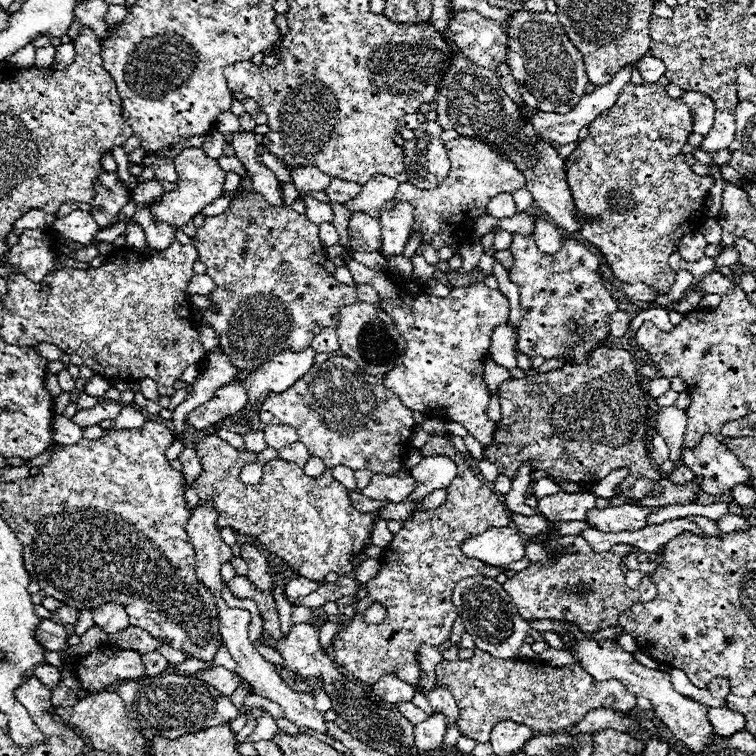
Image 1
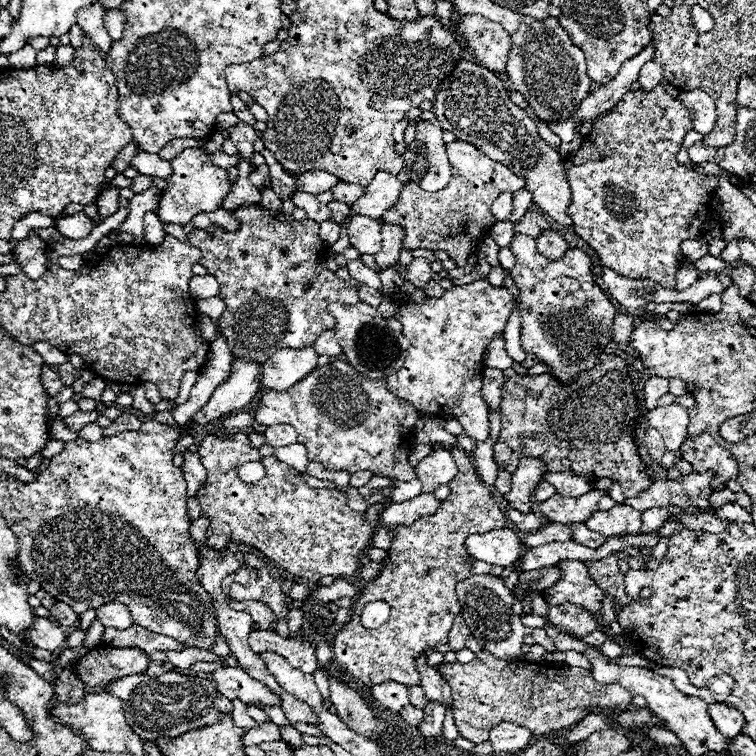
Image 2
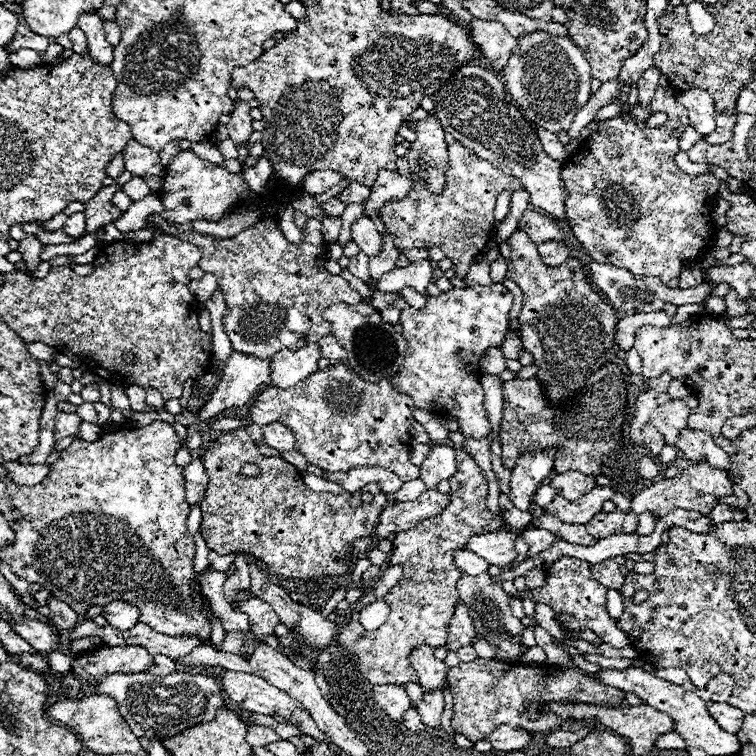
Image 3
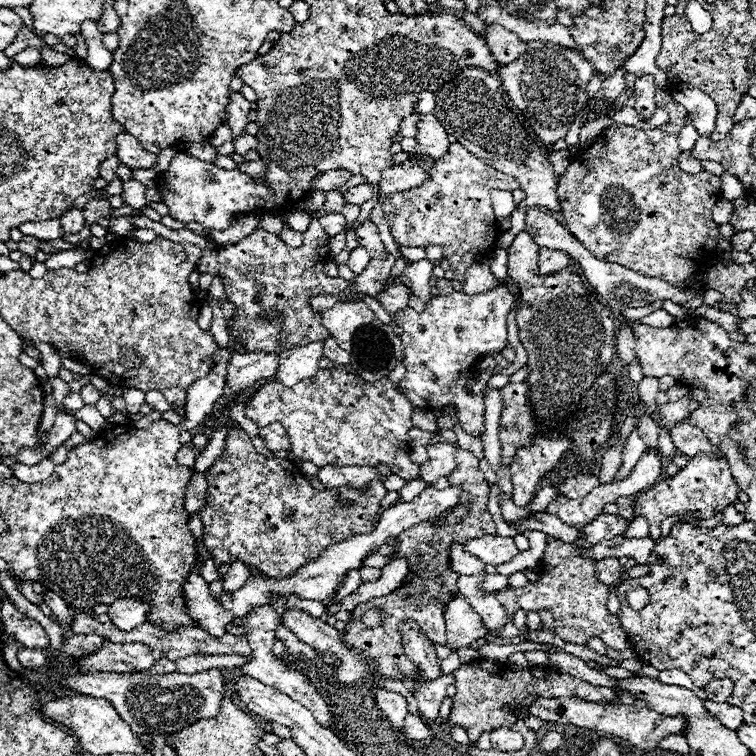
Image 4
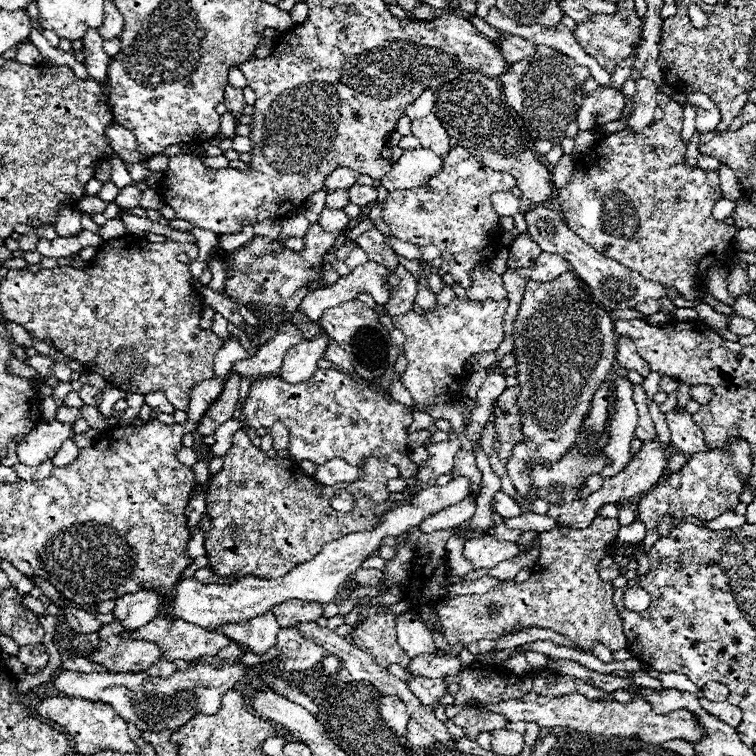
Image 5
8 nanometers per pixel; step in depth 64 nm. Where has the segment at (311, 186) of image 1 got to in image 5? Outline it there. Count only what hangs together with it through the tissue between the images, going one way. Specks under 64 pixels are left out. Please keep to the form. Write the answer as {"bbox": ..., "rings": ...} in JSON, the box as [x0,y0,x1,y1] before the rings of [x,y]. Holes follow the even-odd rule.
{"bbox":[324,168,356,190],"rings":[[[336,168],[328,174],[328,178],[324,180],[324,190],[338,190],[338,188],[350,188],[356,184],[356,172],[350,168]]]}

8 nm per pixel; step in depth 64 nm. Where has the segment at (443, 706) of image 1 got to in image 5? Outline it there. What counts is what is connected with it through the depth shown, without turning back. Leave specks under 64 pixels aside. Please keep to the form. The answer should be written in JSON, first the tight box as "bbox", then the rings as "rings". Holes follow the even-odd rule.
{"bbox":[396,614,434,658],"rings":[[[412,614],[400,616],[396,628],[398,628],[398,644],[410,658],[422,654],[434,654],[434,638],[416,616]]]}

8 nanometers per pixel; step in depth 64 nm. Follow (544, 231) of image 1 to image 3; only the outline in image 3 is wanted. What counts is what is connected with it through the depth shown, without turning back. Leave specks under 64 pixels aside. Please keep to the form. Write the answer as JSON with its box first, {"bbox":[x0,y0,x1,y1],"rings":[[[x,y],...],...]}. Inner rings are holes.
{"bbox":[536,242,570,266],"rings":[[[540,242],[536,244],[538,252],[542,256],[542,262],[546,262],[548,266],[560,266],[562,262],[566,262],[566,258],[570,258],[570,250],[568,246],[560,244],[560,242]]]}

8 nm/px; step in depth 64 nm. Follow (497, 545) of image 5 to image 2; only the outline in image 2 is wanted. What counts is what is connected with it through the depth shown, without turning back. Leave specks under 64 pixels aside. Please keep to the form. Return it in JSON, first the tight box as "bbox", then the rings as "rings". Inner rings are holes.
{"bbox":[466,528,522,566],"rings":[[[496,528],[466,538],[466,552],[492,566],[510,566],[520,558],[522,540],[510,528]]]}

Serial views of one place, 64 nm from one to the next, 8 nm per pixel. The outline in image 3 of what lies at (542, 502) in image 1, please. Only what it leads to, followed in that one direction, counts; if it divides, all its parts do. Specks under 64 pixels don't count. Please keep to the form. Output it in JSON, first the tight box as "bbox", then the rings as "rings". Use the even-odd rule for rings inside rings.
{"bbox":[542,486,616,524],"rings":[[[596,486],[576,502],[562,496],[554,496],[554,500],[548,502],[542,510],[560,518],[566,524],[588,524],[598,512],[602,512],[602,502],[610,500],[614,492],[616,490],[610,486]]]}

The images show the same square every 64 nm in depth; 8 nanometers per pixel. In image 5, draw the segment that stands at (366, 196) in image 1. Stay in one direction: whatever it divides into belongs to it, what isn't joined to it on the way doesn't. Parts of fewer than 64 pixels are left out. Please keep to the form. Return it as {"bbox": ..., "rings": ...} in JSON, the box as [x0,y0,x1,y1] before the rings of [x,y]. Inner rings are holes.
{"bbox":[380,148,442,190],"rings":[[[416,148],[404,150],[404,156],[392,164],[392,170],[380,180],[380,184],[388,190],[408,190],[426,184],[442,166],[442,158],[432,150]]]}

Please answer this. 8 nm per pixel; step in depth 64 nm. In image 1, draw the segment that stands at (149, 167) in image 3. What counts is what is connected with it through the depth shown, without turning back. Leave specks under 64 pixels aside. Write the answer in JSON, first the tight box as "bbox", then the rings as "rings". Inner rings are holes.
{"bbox":[142,154,178,184],"rings":[[[148,154],[146,156],[146,162],[142,164],[142,166],[154,166],[156,170],[154,170],[154,174],[156,174],[156,178],[160,178],[160,180],[166,180],[166,182],[172,182],[172,184],[178,184],[178,172],[176,172],[176,168],[174,168],[174,162],[172,162],[172,158],[154,158],[152,154]]]}

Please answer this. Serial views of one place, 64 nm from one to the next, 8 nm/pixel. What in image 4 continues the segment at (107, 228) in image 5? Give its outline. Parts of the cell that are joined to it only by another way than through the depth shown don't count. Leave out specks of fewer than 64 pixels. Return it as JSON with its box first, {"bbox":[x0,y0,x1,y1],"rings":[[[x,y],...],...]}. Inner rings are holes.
{"bbox":[112,210,138,236],"rings":[[[138,210],[132,216],[122,216],[122,218],[112,218],[112,230],[118,236],[126,236],[134,228],[134,218],[138,216]]]}

